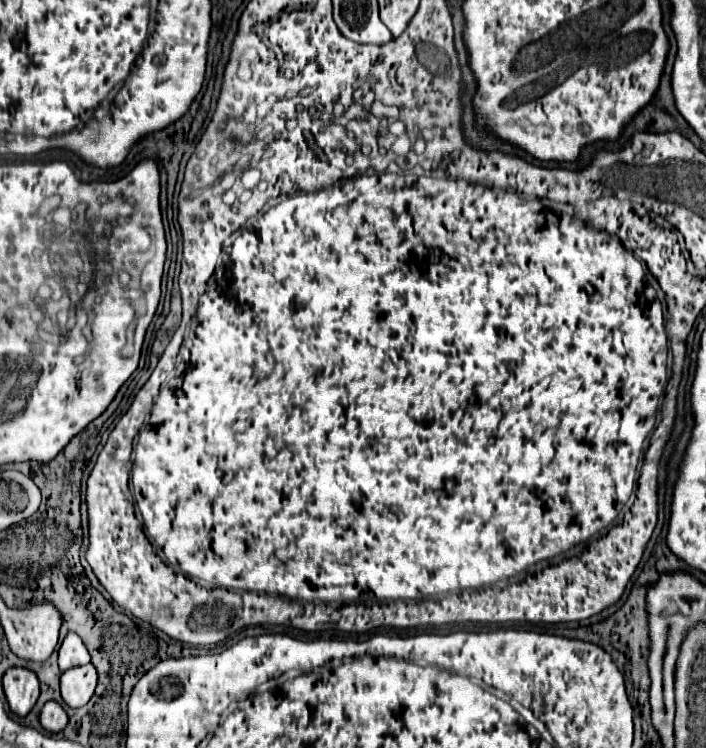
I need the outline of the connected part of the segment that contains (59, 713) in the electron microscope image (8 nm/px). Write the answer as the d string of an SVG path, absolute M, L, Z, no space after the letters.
M48 700L42 708L42 714L40 714L40 724L46 728L46 730L52 730L52 732L60 732L66 724L68 724L68 714L64 712L64 708L54 702L54 700Z

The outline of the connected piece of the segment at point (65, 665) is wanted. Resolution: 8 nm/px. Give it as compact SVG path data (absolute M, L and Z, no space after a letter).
M70 632L60 650L58 650L58 664L60 664L60 670L70 670L70 668L76 668L76 666L84 666L90 662L90 654L82 642L82 638L76 634L76 632Z

